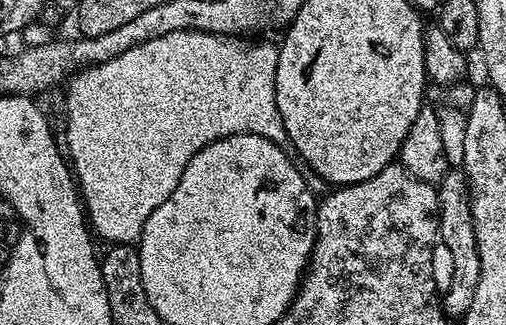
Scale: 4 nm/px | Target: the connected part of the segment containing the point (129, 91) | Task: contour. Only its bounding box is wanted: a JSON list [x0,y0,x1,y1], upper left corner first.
[64,30,297,244]

